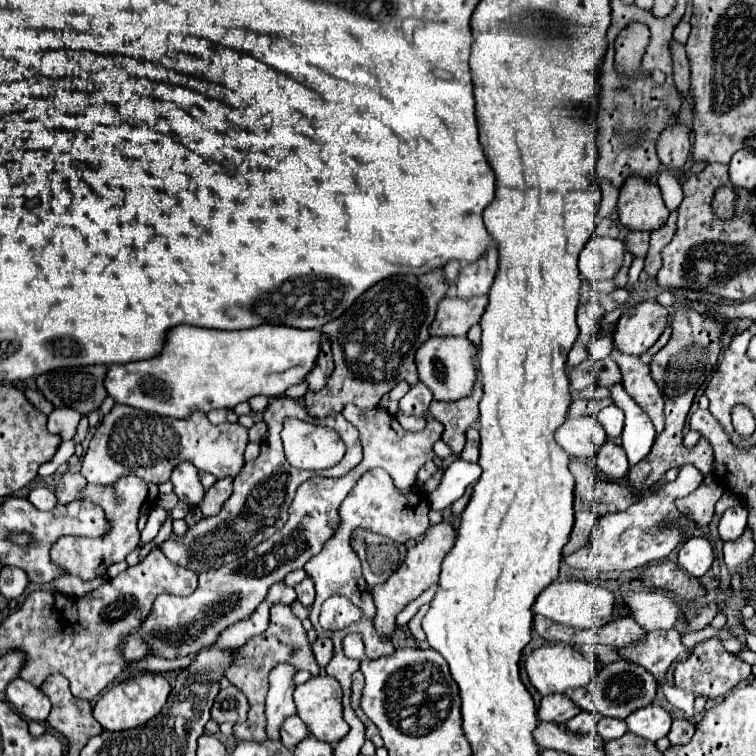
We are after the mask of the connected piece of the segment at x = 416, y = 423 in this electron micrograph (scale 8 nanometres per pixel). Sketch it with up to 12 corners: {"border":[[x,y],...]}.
{"border":[[399,415],[401,427],[407,431],[421,431],[427,425],[425,419],[407,419]]}

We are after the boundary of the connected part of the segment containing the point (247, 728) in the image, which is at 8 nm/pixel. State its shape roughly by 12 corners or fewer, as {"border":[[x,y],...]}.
{"border":[[289,605],[241,647],[223,675],[249,713],[237,741],[263,741],[265,695],[275,663],[319,675],[311,643]]}

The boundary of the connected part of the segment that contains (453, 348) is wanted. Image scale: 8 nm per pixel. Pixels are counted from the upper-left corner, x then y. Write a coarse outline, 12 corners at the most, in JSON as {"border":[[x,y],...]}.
{"border":[[467,337],[429,339],[415,355],[435,401],[459,401],[477,381]]}

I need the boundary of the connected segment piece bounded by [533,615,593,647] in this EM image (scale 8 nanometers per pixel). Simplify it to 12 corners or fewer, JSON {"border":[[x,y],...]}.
{"border":[[541,615],[533,629],[551,643],[593,643],[593,631],[557,625]]}

